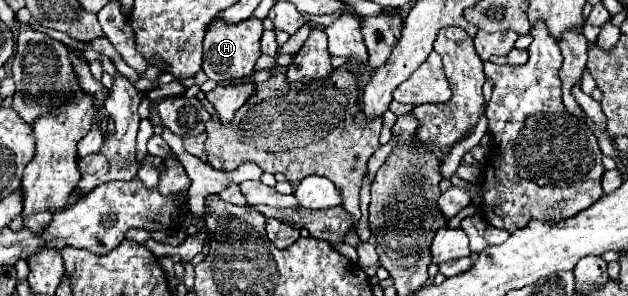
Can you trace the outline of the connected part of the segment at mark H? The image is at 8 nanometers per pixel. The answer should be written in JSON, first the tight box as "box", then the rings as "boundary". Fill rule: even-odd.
{"box":[202,18,264,82],"boundary":[[[216,18],[204,36],[204,58],[202,58],[202,70],[210,80],[222,82],[228,78],[242,78],[248,76],[254,70],[256,60],[260,58],[260,38],[262,38],[264,26],[258,18],[242,20],[240,24],[224,24],[224,20]]]}

